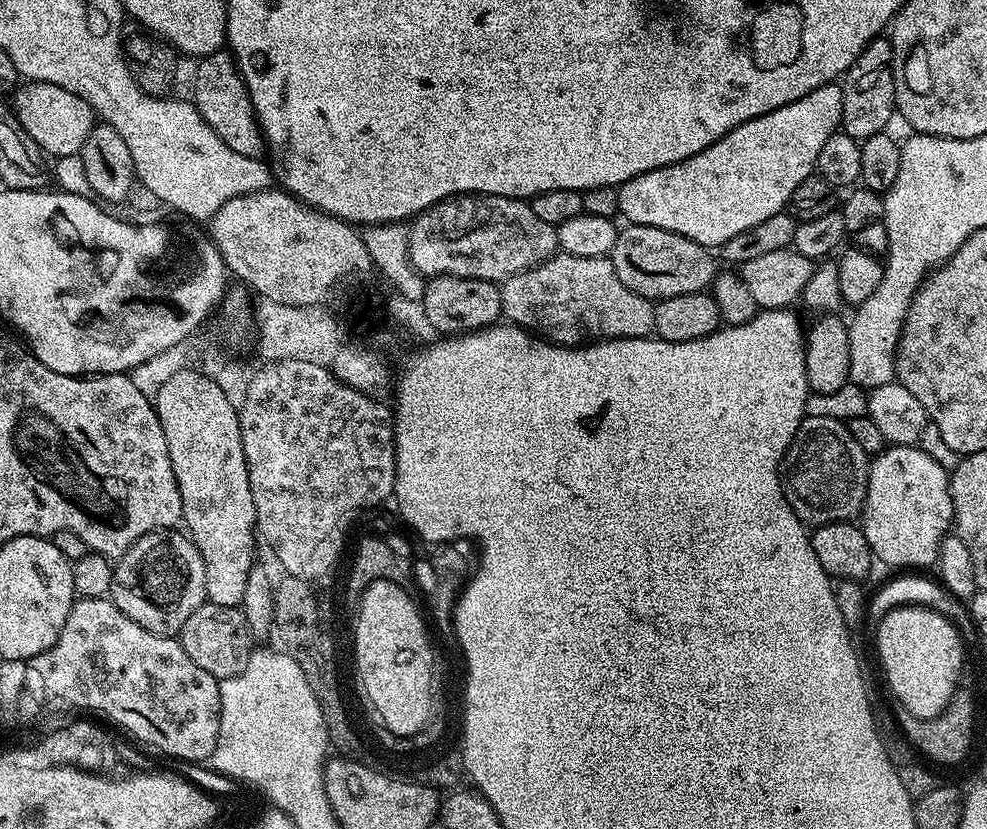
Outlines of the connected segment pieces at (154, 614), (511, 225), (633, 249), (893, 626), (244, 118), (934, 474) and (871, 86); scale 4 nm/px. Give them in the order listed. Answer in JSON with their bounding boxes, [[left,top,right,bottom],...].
[[110,530,206,637],[408,194,557,282],[610,224,718,302],[876,605,964,718],[191,50,266,158],[862,446,954,570],[840,38,896,141]]

